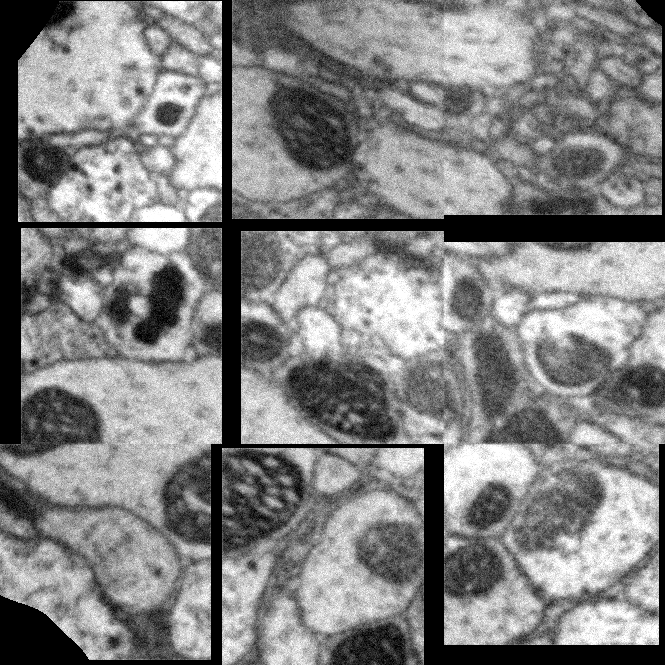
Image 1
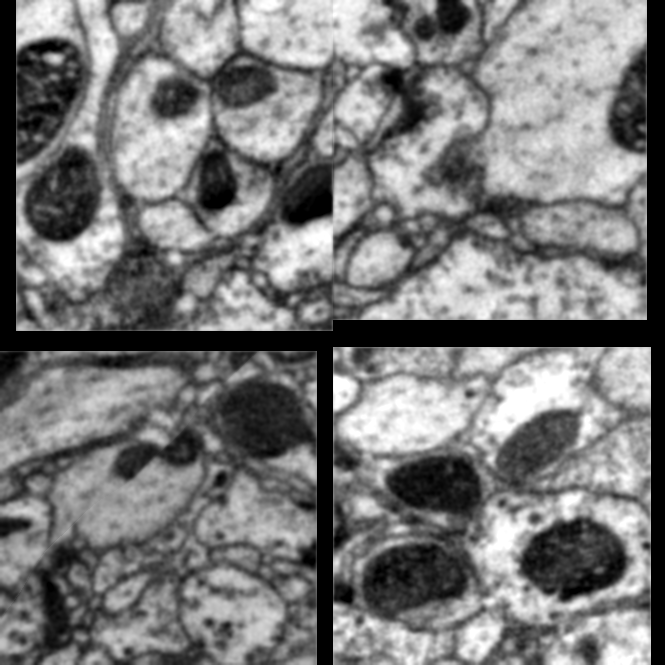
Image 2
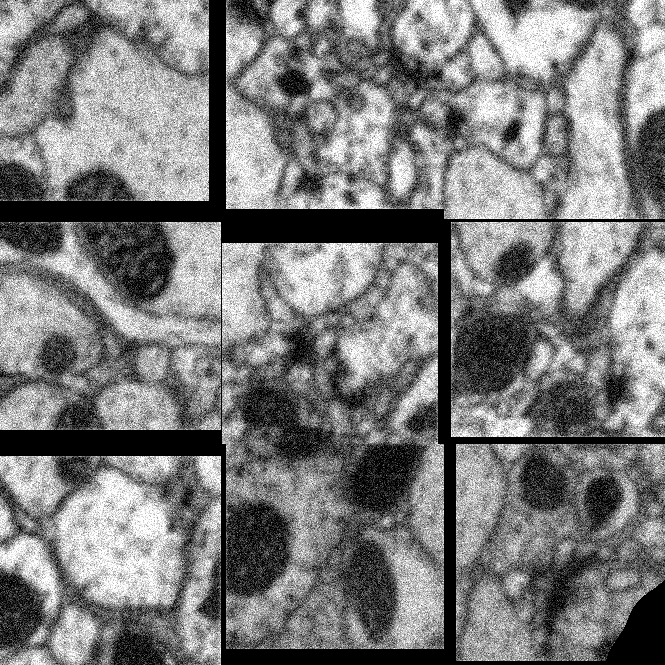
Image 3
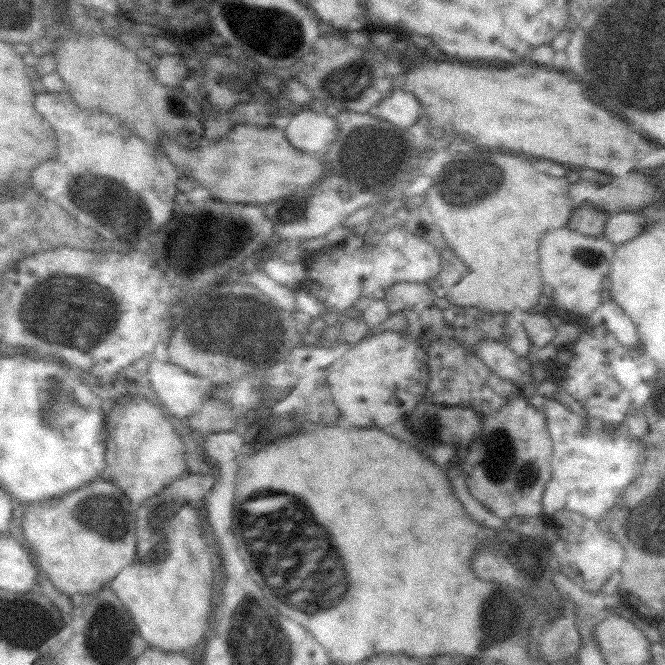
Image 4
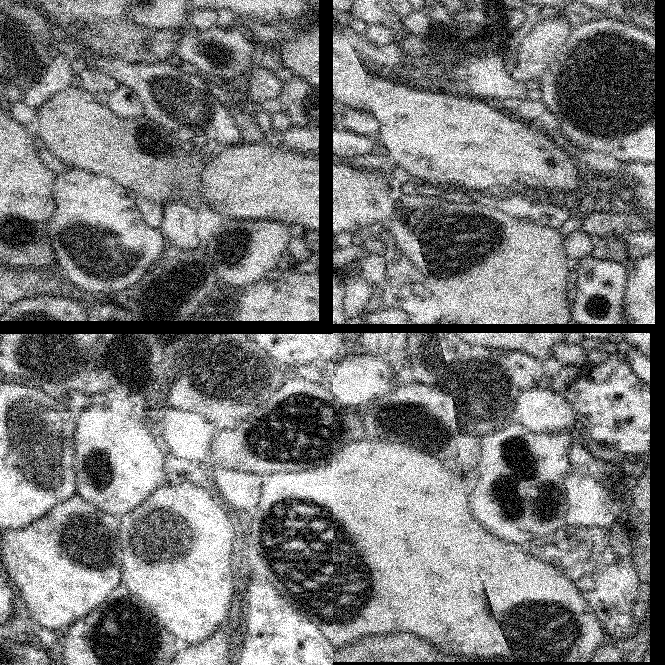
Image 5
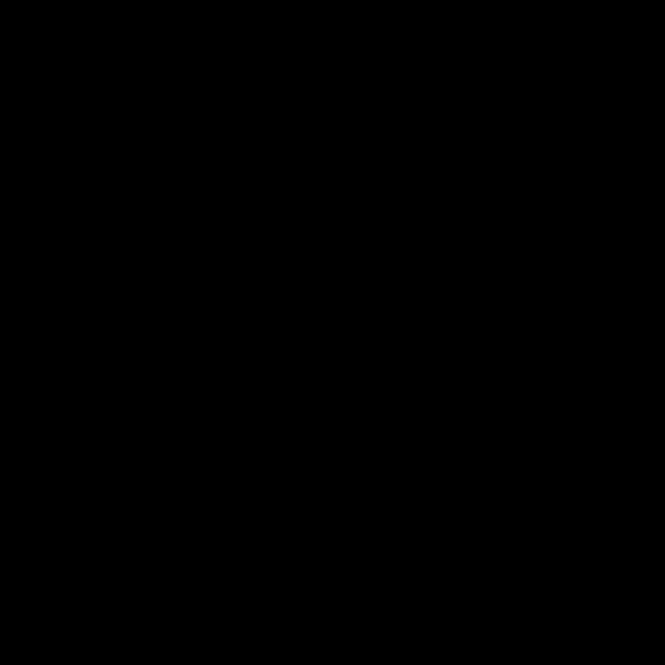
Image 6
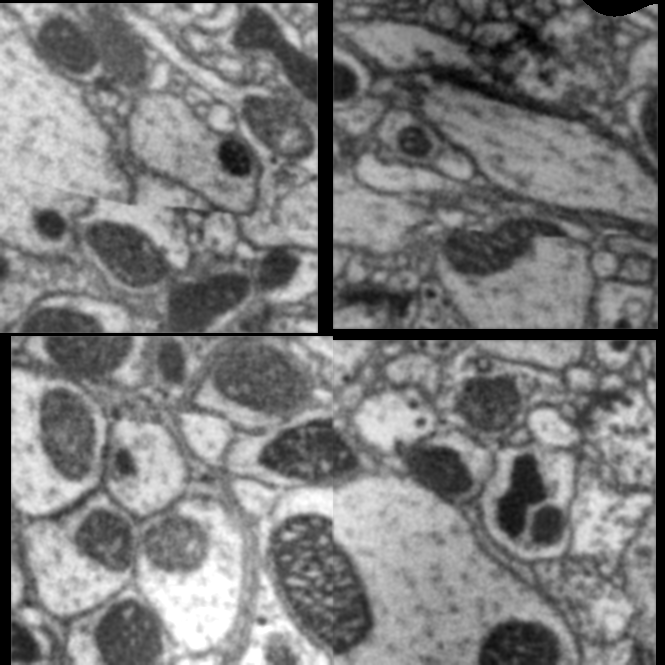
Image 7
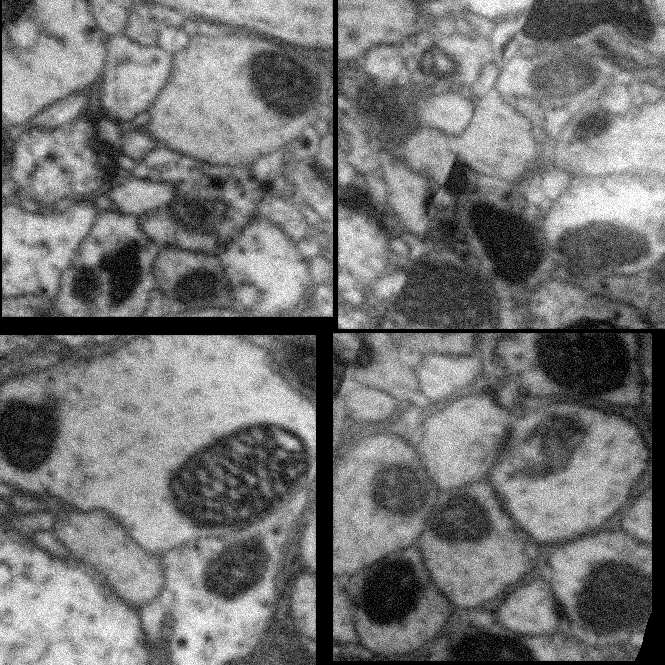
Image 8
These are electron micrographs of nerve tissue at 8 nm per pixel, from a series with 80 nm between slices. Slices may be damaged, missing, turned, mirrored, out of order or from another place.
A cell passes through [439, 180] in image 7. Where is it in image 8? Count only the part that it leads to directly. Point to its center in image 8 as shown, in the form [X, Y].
[451, 113]

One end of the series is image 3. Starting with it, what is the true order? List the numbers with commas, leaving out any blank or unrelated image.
3, 2, 4, 8, 7, 5, 1

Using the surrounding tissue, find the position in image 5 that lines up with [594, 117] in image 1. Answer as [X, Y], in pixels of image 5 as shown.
[187, 55]

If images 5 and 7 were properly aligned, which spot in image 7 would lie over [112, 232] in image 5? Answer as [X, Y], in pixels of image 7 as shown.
[152, 244]

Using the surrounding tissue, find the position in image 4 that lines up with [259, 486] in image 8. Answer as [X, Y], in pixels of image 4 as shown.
[271, 555]

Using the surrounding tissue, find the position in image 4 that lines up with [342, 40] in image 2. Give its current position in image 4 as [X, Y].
[609, 487]

